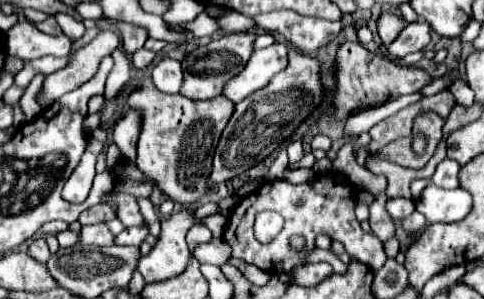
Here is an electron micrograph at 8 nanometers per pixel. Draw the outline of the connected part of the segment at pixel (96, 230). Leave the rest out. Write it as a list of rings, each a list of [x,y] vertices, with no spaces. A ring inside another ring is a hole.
[[[93,224],[93,226],[81,228],[81,242],[95,244],[95,246],[109,246],[109,244],[115,244],[115,236],[107,228],[107,224]]]

